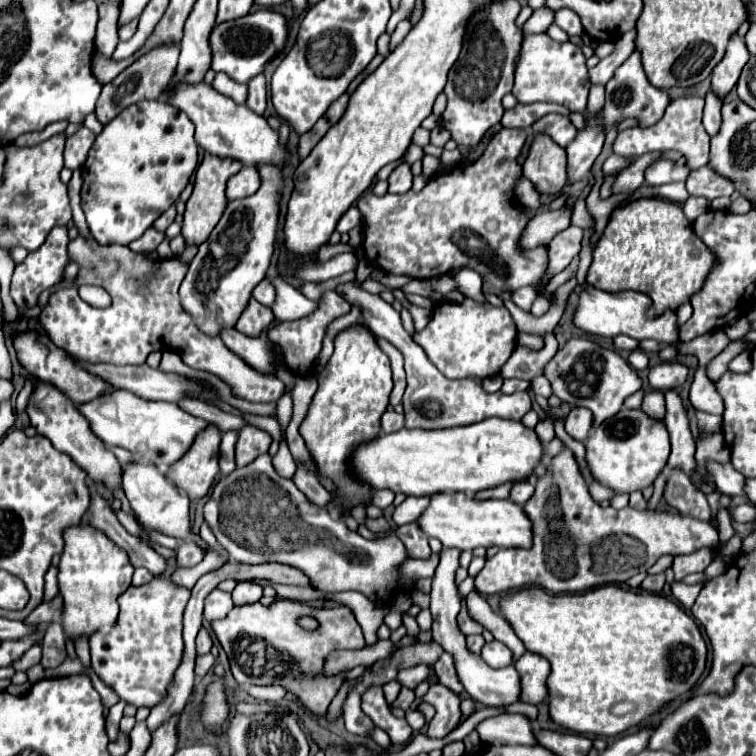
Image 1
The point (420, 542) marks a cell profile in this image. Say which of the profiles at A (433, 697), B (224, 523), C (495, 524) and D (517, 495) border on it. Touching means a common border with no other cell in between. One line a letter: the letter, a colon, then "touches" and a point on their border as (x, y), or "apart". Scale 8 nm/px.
A: apart
B: touches (402, 543)
C: touches (422, 529)
D: apart

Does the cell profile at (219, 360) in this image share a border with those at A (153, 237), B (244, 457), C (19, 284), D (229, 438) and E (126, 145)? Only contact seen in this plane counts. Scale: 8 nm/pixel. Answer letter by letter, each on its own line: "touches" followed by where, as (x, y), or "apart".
A: touches (136, 251)
B: apart
C: touches (66, 250)
D: apart
E: touches (106, 244)

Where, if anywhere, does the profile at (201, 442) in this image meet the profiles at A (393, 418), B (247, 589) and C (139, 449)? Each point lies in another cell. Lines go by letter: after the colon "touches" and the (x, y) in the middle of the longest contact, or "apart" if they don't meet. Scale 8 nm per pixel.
A: apart
B: apart
C: touches (190, 447)

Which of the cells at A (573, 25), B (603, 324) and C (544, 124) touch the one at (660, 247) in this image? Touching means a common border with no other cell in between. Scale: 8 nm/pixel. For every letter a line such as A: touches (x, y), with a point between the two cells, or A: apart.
A: apart
B: touches (635, 291)
C: apart

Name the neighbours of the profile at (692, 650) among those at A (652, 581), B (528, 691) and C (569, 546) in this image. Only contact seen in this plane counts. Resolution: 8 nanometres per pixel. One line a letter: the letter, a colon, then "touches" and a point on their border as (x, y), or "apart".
A: touches (649, 591)
B: touches (549, 667)
C: touches (563, 593)

